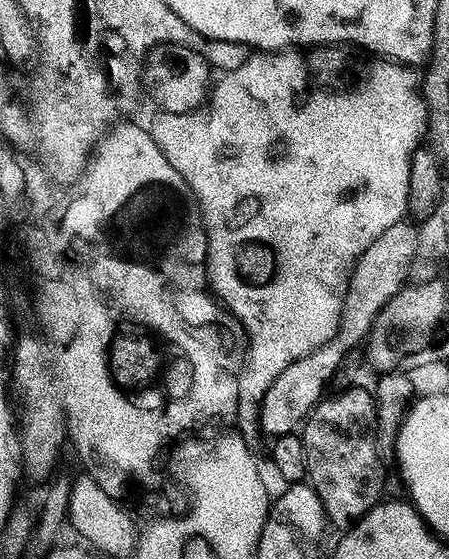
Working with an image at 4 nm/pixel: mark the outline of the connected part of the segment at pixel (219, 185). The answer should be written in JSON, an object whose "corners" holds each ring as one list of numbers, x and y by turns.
{"corners":[[252,52,245,59,245,63,237,67,237,71,222,74,218,78,217,84,210,90,206,104,193,113,170,114,168,121,171,122,168,123,167,129,157,133,158,143,165,159,173,163,173,167,190,187,191,196,195,198,203,214,206,228,215,237,219,236,231,248,231,253,235,256,235,269,239,272,239,286,228,295,226,304,230,312,238,317,245,330,245,360,242,363,237,387,237,428,239,427,243,432,243,437,247,441,260,436,259,407,270,384,281,375,285,367,297,363,297,359,321,347,321,343,325,343,337,331,343,304,347,302,347,295,353,288,361,262,379,244,391,227,404,220,403,213,408,212,409,163,427,132,427,104,423,102,421,77,412,66,379,59,368,68,362,82,350,91,328,91,326,88,316,87,313,84,311,78,307,76,306,60,295,53,298,52]]}

